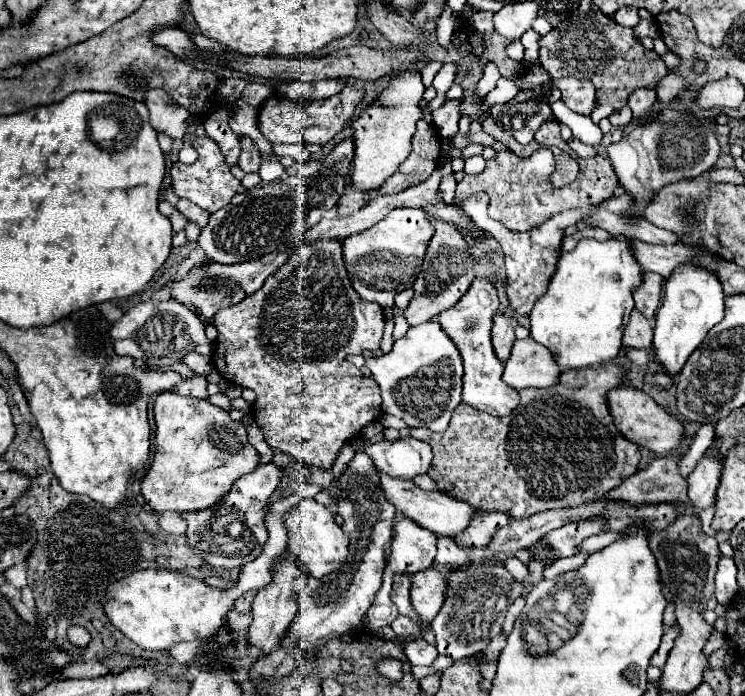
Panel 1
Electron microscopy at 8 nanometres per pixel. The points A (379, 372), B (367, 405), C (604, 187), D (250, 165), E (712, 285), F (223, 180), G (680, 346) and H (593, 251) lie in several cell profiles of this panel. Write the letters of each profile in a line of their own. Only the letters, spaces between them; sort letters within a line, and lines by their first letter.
A
B
C
D
E G
F
H

